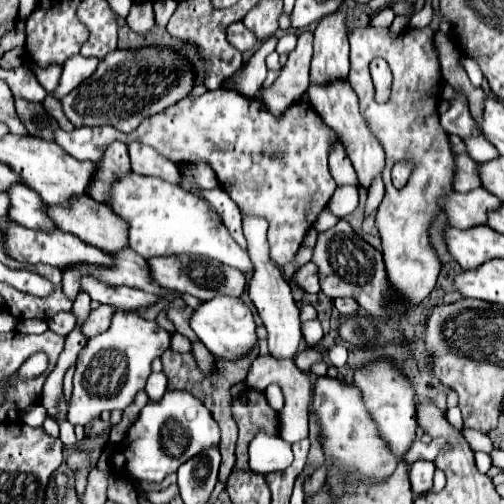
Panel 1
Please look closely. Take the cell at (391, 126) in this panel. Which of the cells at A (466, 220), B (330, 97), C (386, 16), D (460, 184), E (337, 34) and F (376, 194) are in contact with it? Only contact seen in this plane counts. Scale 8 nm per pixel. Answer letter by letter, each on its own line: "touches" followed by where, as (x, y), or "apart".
A: touches (440, 197)
B: touches (379, 141)
C: touches (378, 27)
D: touches (453, 162)
E: touches (348, 54)
F: touches (384, 193)

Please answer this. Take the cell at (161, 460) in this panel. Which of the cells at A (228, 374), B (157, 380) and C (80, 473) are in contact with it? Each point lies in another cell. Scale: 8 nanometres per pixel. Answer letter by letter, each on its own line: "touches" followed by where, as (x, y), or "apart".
A: touches (205, 405)
B: touches (160, 397)
C: apart

